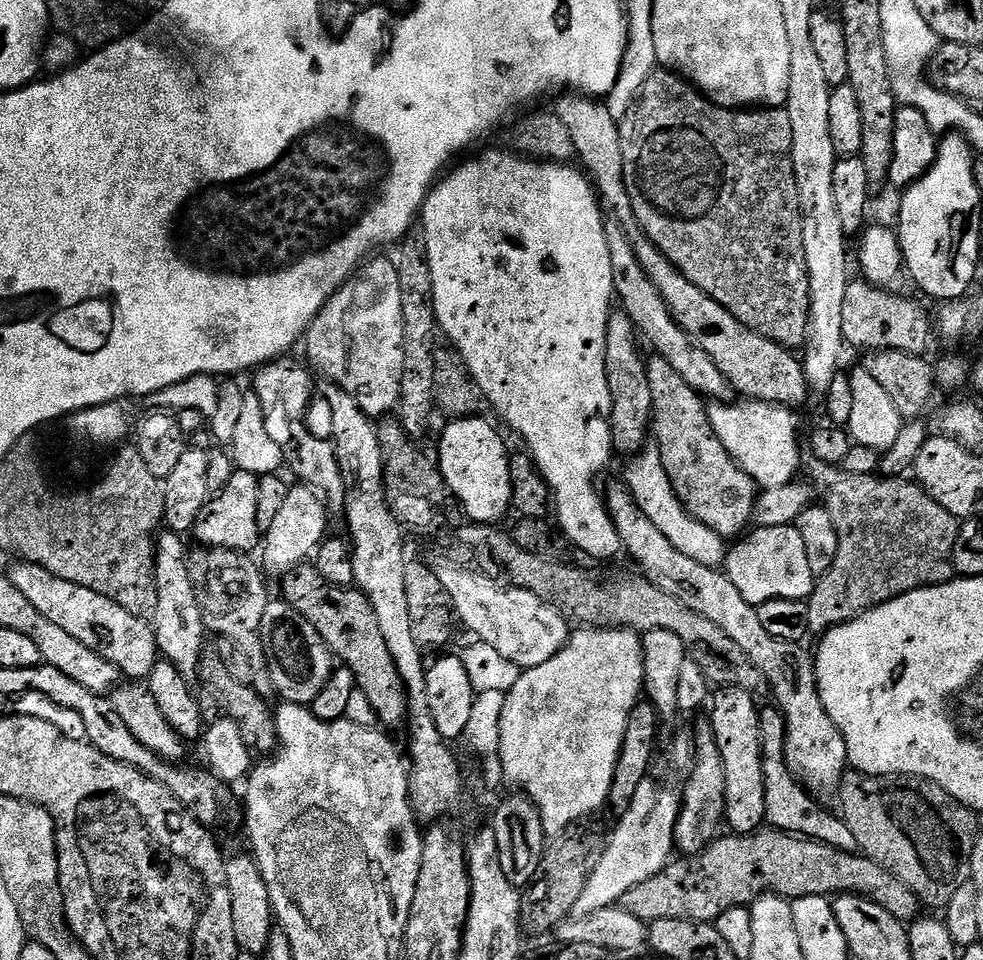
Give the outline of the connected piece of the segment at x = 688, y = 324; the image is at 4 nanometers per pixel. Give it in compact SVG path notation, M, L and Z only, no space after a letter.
M647 238L635 241L636 253L640 265L652 282L658 286L668 309L672 311L682 331L698 347L706 350L725 376L744 398L756 398L761 395L760 388L768 388L767 395L776 402L804 400L810 396L804 366L799 355L791 356L789 349L778 344L769 336L763 336L753 328L747 328L741 320L734 318L714 298L702 291L694 282L690 282L670 261L660 253L660 249Z

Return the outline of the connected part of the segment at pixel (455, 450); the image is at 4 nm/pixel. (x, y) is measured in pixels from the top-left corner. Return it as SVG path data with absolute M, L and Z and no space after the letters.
M456 418L444 428L444 433L440 436L440 460L438 467L444 479L447 491L452 492L460 499L460 504L464 507L467 519L474 524L495 525L496 520L500 520L507 514L508 508L513 507L512 503L512 479L510 478L509 449L504 449L504 440L496 433L496 428L492 424L487 424L484 420L466 420L467 418Z

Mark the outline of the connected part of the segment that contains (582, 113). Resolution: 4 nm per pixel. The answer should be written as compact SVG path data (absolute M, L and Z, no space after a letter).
M587 94L570 95L574 96L564 96L557 102L556 106L554 106L554 112L557 116L560 116L562 122L564 122L567 129L570 130L570 136L573 138L573 144L576 147L575 155L578 157L578 160L581 160L579 163L590 173L591 179L594 181L595 189L598 191L599 197L603 200L603 203L607 205L607 207L609 204L610 207L616 208L615 219L619 221L619 223L625 226L631 225L634 217L632 215L630 194L626 190L626 182L624 181L620 121L615 120L613 115L610 114L607 103L601 102L599 99L593 98Z

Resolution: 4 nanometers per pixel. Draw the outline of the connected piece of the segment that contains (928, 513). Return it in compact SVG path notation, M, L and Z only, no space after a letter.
M812 462L808 468L816 479L815 487L824 491L822 504L832 515L838 534L838 554L834 554L830 570L815 581L812 595L807 599L808 630L812 634L823 634L837 624L847 623L869 605L884 604L903 592L947 582L954 576L952 555L961 526L958 517L911 479L880 474L863 476L860 472L843 472L842 469L835 464L819 462Z

